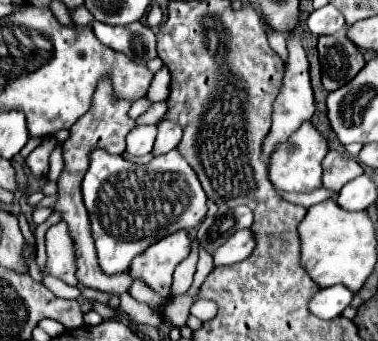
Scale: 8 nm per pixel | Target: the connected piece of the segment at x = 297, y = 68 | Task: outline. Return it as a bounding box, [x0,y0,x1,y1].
[262,32,314,162]

